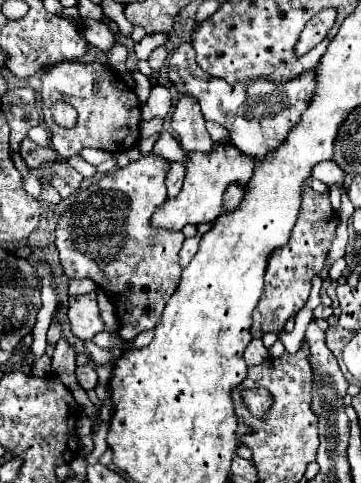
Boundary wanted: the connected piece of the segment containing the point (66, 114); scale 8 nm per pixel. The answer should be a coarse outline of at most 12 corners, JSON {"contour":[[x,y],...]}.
{"contour":[[65,101],[52,105],[54,121],[72,128],[77,112]]}

